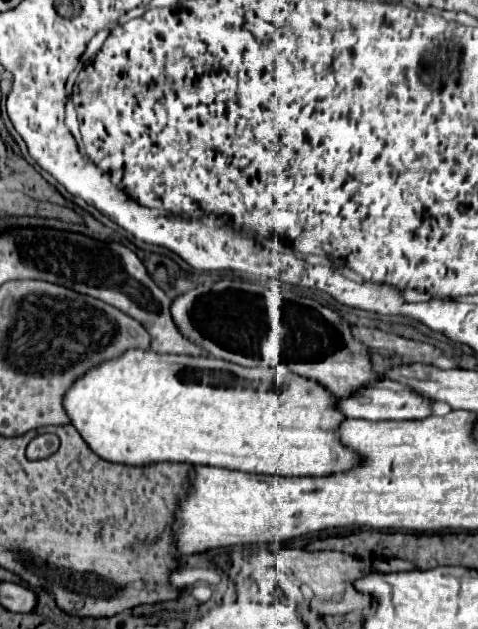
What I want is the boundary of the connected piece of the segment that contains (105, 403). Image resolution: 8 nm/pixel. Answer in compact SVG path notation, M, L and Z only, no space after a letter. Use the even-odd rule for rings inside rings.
M129 349L123 353L123 357L105 361L85 373L81 379L73 383L73 387L67 391L63 399L65 411L71 417L73 427L79 431L83 441L97 453L103 455L103 459L113 461L113 463L125 463L125 465L143 465L147 463L191 463L191 465L209 465L209 467L223 467L223 469L239 469L245 473L267 473L267 475L281 475L281 477L323 477L323 475L335 475L349 471L359 465L361 457L355 455L349 447L345 447L339 441L337 429L343 419L347 419L339 409L337 409L337 397L331 395L321 383L315 383L313 379L303 379L301 375L287 375L281 383L275 379L271 373L263 373L263 369L247 369L239 367L235 363L227 363L223 359L213 359L213 357L189 357L189 355L161 355L155 351L141 351L141 349Z

